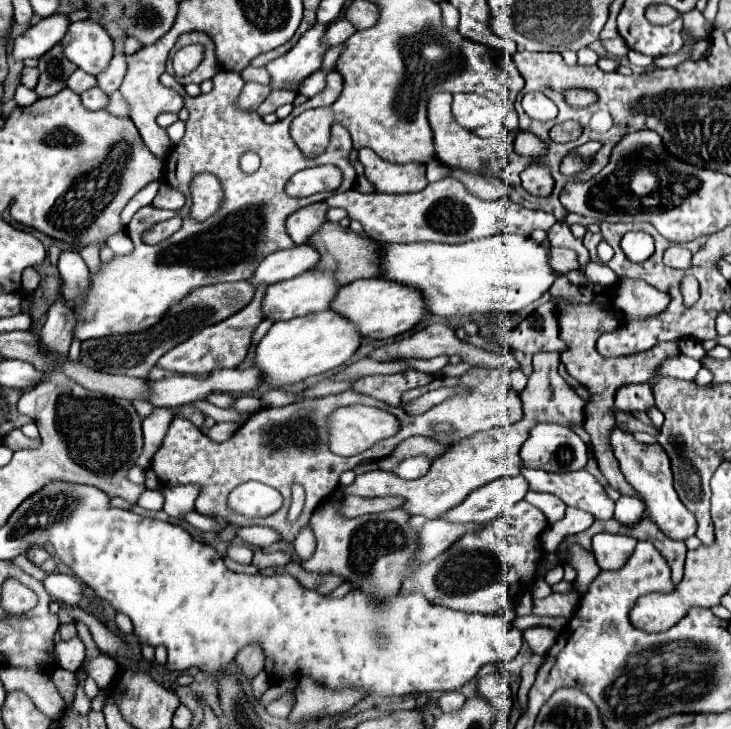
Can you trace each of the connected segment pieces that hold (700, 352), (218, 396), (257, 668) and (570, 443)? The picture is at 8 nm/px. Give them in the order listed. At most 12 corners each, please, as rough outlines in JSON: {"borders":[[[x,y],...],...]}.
{"borders":[[[688,338],[679,342],[681,353],[697,360],[706,355],[702,343]],[[214,392],[206,400],[214,406],[230,408],[234,394]],[[246,646],[236,656],[244,676],[254,678],[264,668],[258,646]],[[532,426],[520,448],[528,468],[572,472],[588,446],[566,426]]]}

